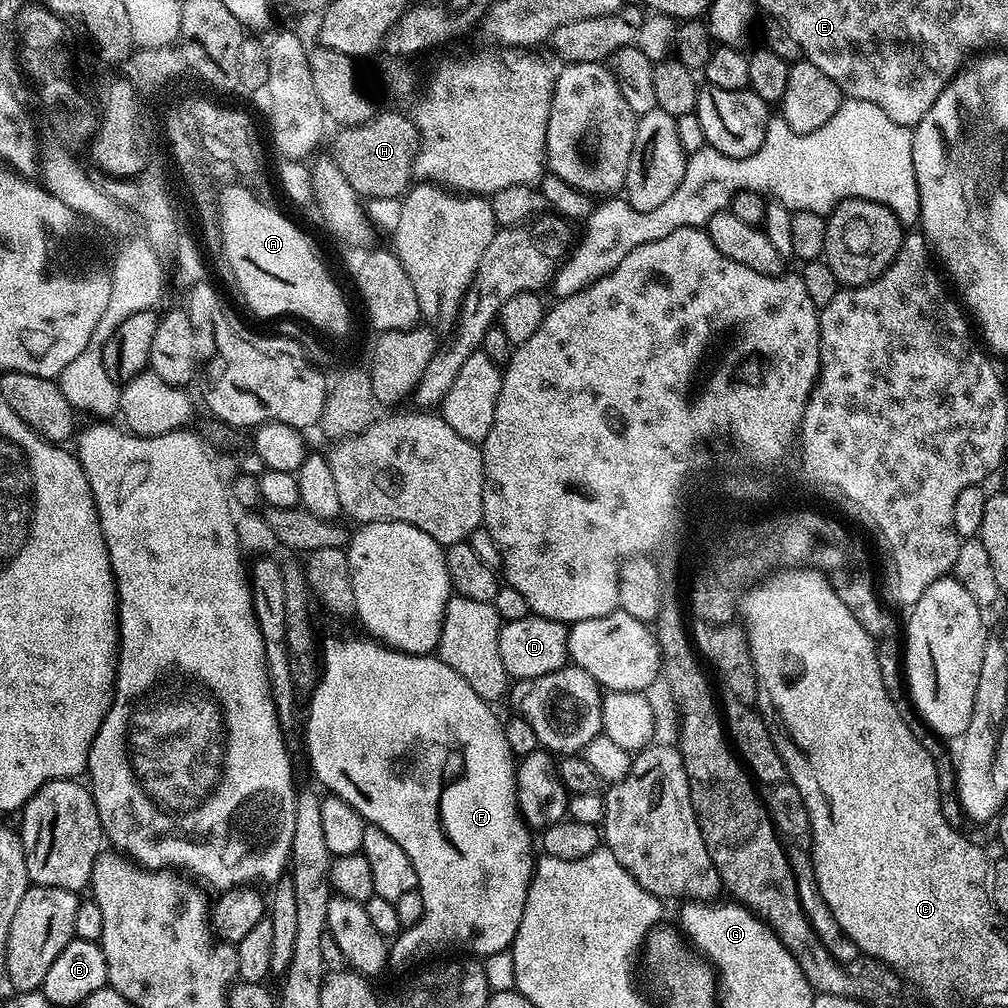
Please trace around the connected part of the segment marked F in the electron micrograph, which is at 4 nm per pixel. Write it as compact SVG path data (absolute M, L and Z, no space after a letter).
M328 636L324 640L324 664L322 660L322 671L319 673L318 679L311 689L312 701L306 704L306 727L303 729L303 739L306 741L306 757L312 763L312 772L320 779L320 784L331 795L337 796L350 805L357 814L362 817L371 827L382 830L386 834L390 834L390 838L394 838L394 842L398 842L398 846L402 846L402 850L406 850L410 862L414 862L414 874L418 874L418 891L424 895L424 918L414 926L403 929L391 941L390 944L390 964L391 967L400 968L403 964L411 962L415 956L420 956L423 952L444 952L447 948L461 948L464 952L473 952L473 957L484 958L480 956L496 956L499 952L507 953L512 947L512 939L518 934L518 926L522 922L522 910L526 906L526 894L528 893L528 883L532 880L532 870L534 867L534 855L532 856L532 844L534 848L534 836L527 824L520 817L520 808L516 804L516 766L517 757L513 756L510 750L510 742L506 742L506 734L504 733L504 724L502 720L496 717L496 712L489 701L484 700L478 694L474 694L474 689L466 682L466 678L462 678L462 674L454 674L454 670L450 670L450 666L446 666L446 662L440 660L439 655L429 654L426 656L411 656L405 652L398 651L397 648L387 647L371 638L360 636Z

